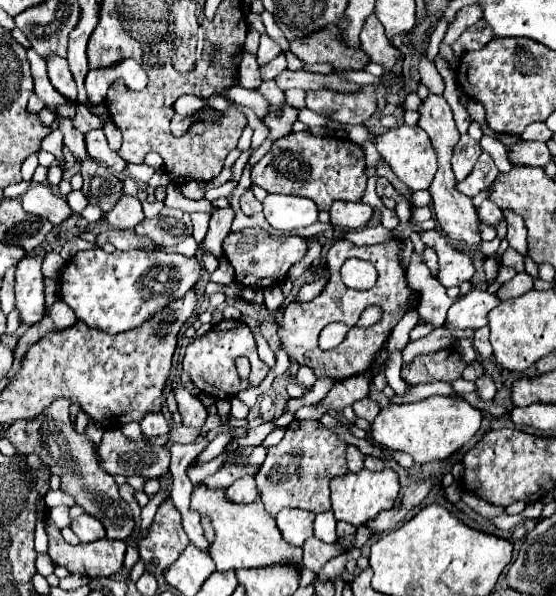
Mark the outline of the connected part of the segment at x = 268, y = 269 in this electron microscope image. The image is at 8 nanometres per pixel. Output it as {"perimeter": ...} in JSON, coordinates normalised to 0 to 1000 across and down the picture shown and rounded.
{"perimeter":[[[441,384],[430,391],[412,391],[401,404],[401,421],[412,441],[423,451],[423,471],[441,482],[466,482],[477,485],[480,478],[459,478],[459,475],[495,475],[502,478],[527,441],[541,438],[552,424],[552,408],[545,398],[505,398],[495,401],[473,384]]]}

